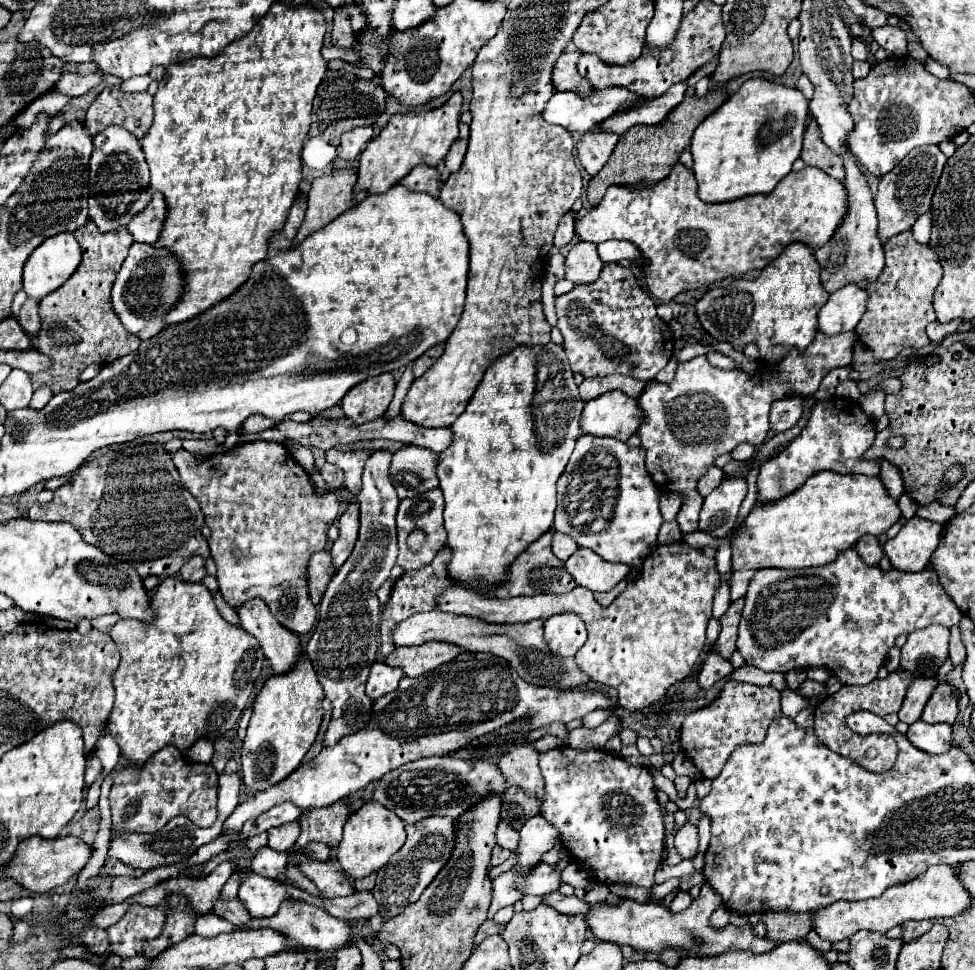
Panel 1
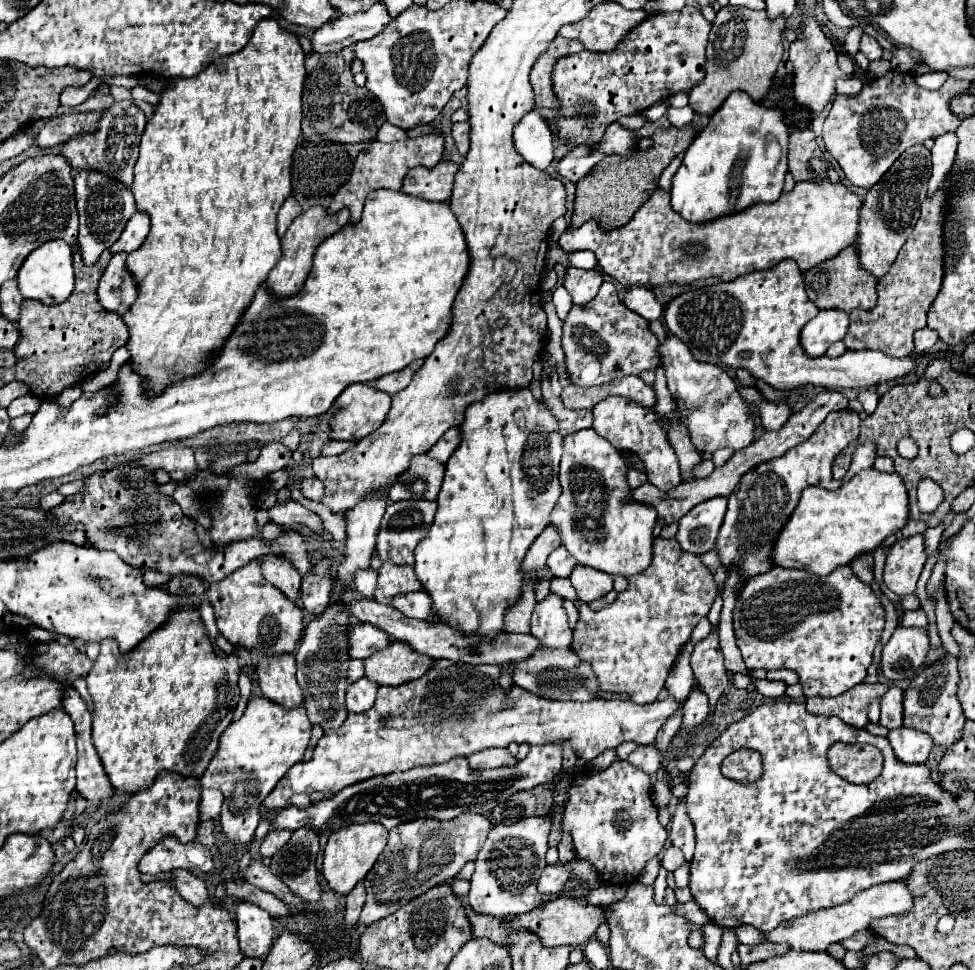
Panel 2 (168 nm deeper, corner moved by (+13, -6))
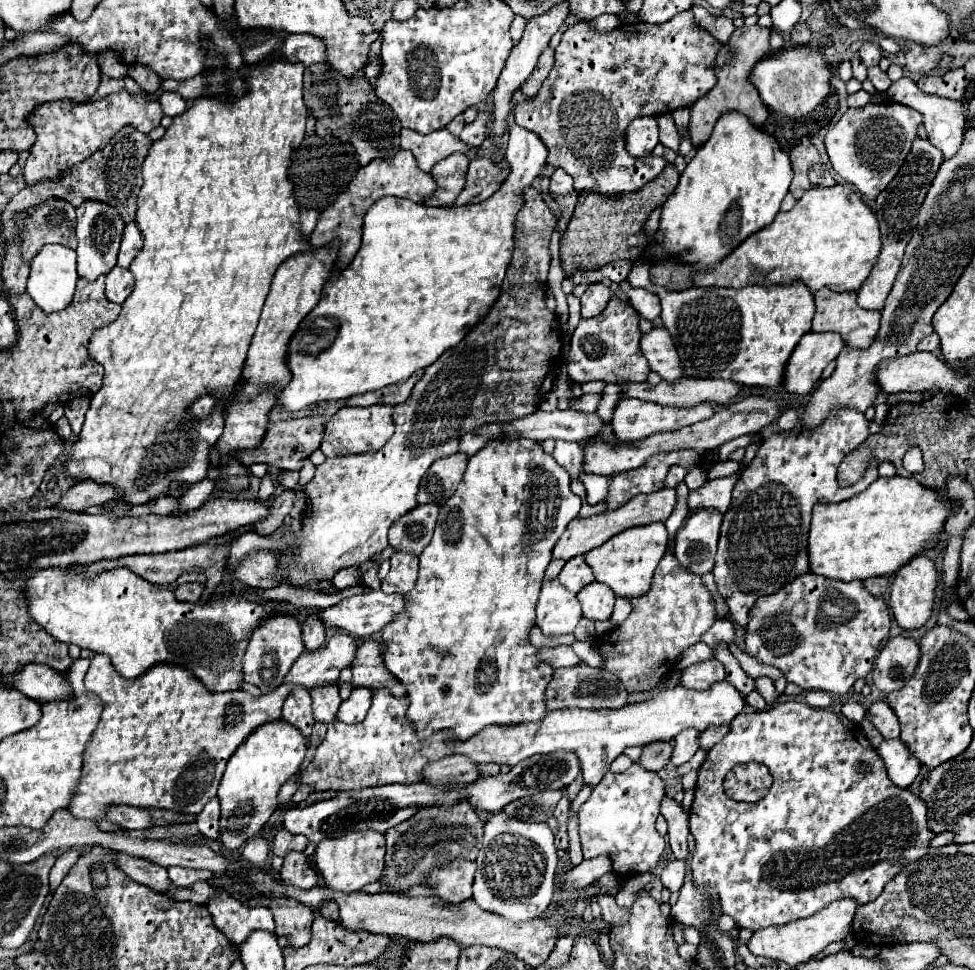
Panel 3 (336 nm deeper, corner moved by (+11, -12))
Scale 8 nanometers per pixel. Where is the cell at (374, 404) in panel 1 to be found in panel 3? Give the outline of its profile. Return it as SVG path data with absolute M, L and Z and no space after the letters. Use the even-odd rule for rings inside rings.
M370 405L370 407L340 407L330 421L326 423L324 441L320 445L322 453L326 457L336 455L352 455L352 453L366 453L366 451L378 451L394 433L392 425L392 409L390 405Z

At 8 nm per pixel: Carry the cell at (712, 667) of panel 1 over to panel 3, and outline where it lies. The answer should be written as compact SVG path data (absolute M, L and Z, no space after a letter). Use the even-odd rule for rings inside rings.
M688 727L684 731L680 731L674 739L672 739L672 745L674 745L674 751L672 751L672 763L678 767L678 765L684 765L692 759L692 755L698 751L700 747L700 731L694 729L694 727Z

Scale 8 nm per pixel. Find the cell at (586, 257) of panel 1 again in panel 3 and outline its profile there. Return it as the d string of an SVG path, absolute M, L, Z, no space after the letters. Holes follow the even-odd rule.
M590 283L584 295L580 297L582 305L582 317L594 317L602 313L602 307L606 307L606 301L610 301L612 291L604 283Z

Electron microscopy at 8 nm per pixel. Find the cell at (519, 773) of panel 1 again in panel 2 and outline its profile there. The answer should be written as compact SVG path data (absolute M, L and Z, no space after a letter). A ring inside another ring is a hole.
M484 749L468 755L468 765L472 769L494 769L502 765L516 765L516 759L508 753L508 749Z

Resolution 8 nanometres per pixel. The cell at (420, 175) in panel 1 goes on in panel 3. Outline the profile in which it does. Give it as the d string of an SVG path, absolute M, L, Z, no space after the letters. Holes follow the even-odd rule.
M454 153L442 161L442 181L438 183L438 189L424 199L426 205L452 205L456 197L460 195L464 187L464 177L468 169L470 159L466 159L464 153Z

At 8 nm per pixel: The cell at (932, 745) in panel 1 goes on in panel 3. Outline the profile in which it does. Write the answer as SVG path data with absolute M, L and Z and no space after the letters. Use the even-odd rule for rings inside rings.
M900 739L882 741L882 745L878 747L878 753L886 761L888 777L894 781L894 785L908 787L914 783L922 763L918 761L918 757L914 757L910 749L906 749L906 745Z

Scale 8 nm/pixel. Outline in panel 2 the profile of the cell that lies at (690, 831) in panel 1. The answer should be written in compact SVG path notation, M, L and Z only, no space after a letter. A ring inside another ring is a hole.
M670 845L664 853L662 853L662 857L660 857L660 863L662 863L662 867L668 871L668 873L674 873L682 863L684 863L684 855L682 855L682 849L680 847L674 847L674 845Z

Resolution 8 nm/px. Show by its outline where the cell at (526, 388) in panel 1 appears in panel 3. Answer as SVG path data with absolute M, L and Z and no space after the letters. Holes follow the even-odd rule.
M490 439L476 455L468 459L466 473L456 489L456 493L444 503L438 515L436 531L428 547L420 555L420 573L414 589L406 593L406 613L398 617L398 621L392 621L382 629L382 643L384 643L384 663L390 673L394 673L402 683L408 685L408 697L410 697L410 707L408 707L408 719L414 723L418 733L422 737L428 737L432 731L438 729L454 729L454 737L458 739L468 739L482 731L486 725L498 723L498 725L514 725L514 723L528 723L528 721L538 721L546 715L544 707L544 689L554 673L554 669L542 661L536 659L536 647L530 645L528 641L528 631L534 625L534 605L540 593L540 585L544 579L546 565L550 563L550 553L566 525L578 515L582 505L582 499L572 493L570 489L570 477L568 473L554 461L552 455L548 455L542 447L540 441L532 439Z

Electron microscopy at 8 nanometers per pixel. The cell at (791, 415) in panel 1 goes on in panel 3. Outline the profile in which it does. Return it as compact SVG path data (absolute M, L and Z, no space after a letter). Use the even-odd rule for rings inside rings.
M788 409L788 411L784 411L784 413L778 417L776 423L778 423L778 427L780 427L782 431L790 431L790 429L798 427L800 419L798 419L798 413L796 413L794 409Z

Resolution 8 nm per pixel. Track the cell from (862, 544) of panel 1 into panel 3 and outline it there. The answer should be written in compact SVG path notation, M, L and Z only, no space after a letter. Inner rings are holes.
M884 575L882 577L868 577L862 583L864 583L868 593L872 593L872 595L884 595L884 591L888 587L888 577L884 577Z

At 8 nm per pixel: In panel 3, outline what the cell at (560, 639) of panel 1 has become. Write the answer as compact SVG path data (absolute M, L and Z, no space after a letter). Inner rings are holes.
M556 579L544 581L536 603L536 625L542 635L556 637L568 635L582 619L582 609L574 593L562 587Z

